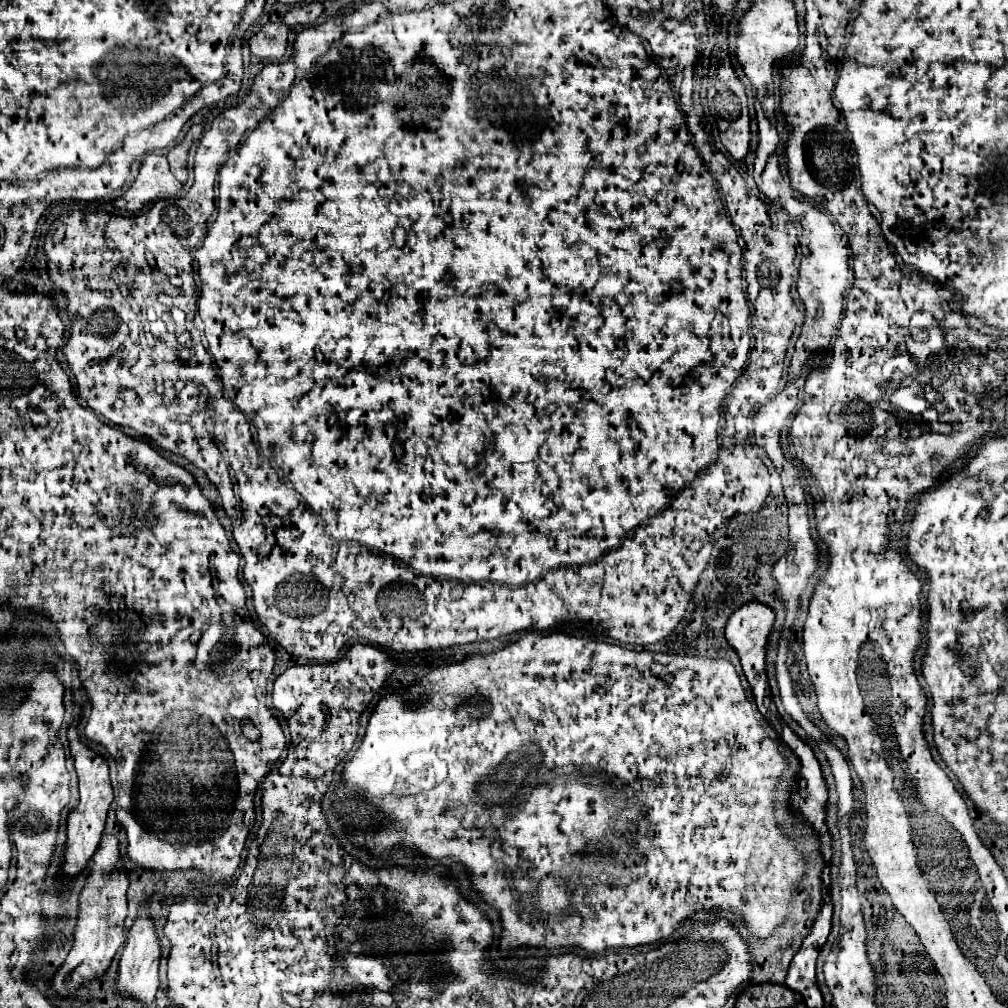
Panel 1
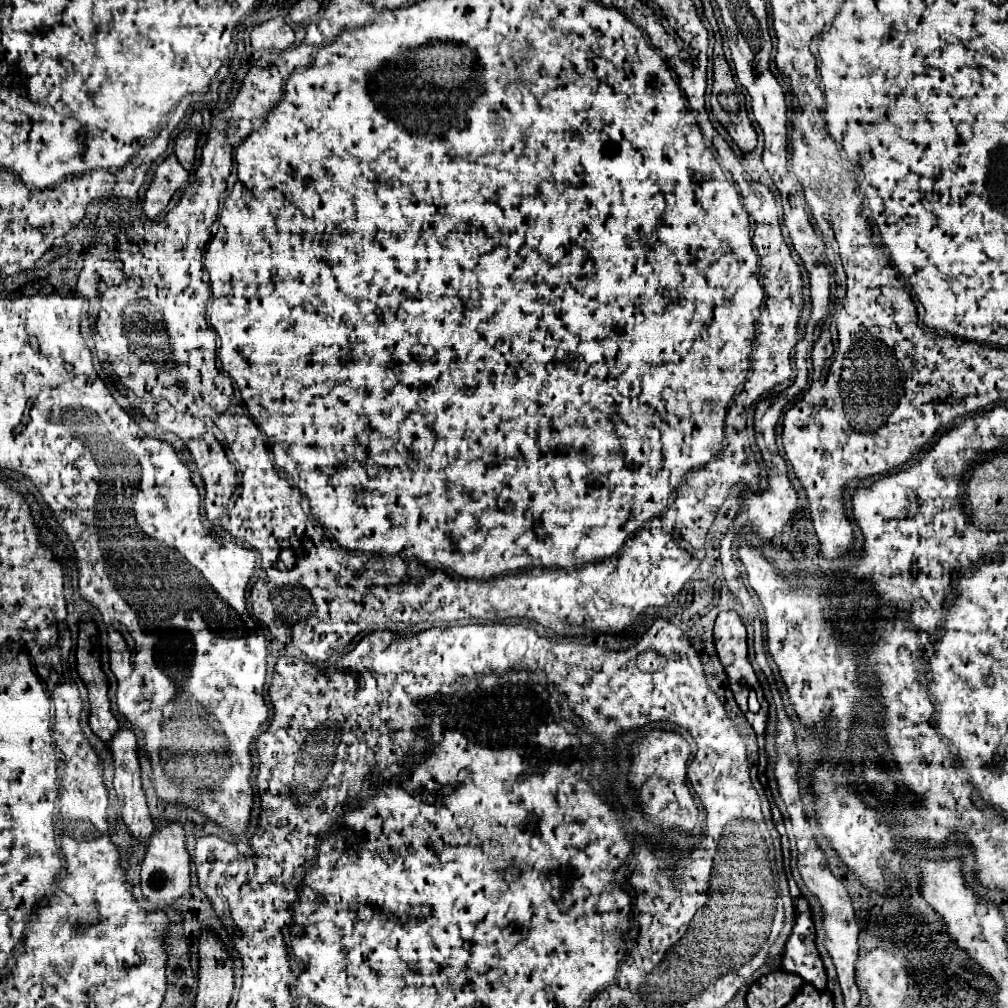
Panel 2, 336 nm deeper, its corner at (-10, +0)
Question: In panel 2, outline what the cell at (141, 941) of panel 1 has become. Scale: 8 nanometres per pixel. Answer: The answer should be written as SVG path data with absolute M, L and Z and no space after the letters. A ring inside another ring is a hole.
M170 822L162 828L156 828L148 838L146 856L142 862L142 892L144 896L160 908L168 908L190 890L190 854L184 844L184 830L178 822Z

